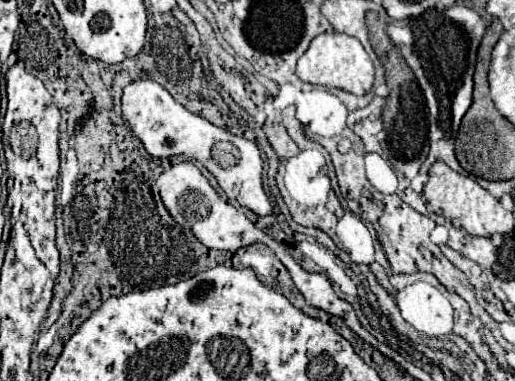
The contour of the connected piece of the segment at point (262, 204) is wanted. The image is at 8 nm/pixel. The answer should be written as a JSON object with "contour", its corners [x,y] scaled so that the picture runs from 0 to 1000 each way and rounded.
{"contour":[[[274,205],[239,231],[239,304],[250,320],[258,352],[278,373],[282,394],[297,415],[328,415],[359,404],[363,415],[386,420],[425,478],[433,504],[460,525],[468,541],[491,551],[499,567],[526,562],[530,541],[511,499],[507,446],[511,420],[495,373],[464,362],[406,315],[367,294],[359,278],[293,205]]]}

